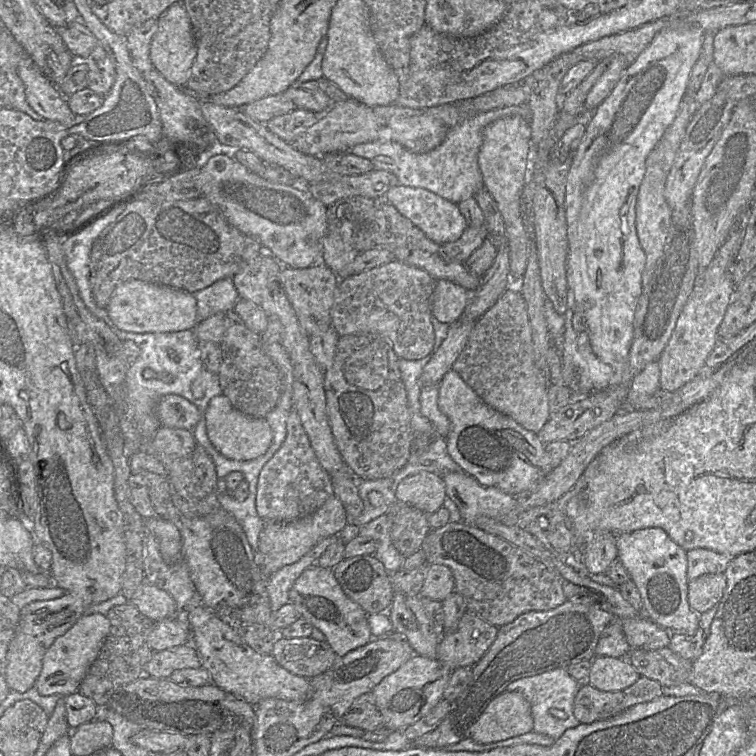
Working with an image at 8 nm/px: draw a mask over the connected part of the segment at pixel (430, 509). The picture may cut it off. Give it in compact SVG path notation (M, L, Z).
M422 471L404 478L399 483L395 496L400 502L432 514L442 507L447 495L442 476Z

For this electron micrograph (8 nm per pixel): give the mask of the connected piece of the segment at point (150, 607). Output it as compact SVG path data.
M145 581L139 586L129 602L154 622L173 618L176 612L176 603L172 596Z

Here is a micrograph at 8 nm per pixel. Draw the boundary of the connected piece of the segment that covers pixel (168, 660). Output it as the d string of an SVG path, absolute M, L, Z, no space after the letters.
M192 643L154 652L144 666L144 674L152 678L169 678L180 669L202 667L202 660Z

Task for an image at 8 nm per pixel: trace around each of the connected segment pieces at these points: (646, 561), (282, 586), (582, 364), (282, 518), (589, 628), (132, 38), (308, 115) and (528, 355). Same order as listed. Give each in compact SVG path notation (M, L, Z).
M660 527L638 529L616 537L617 560L628 571L638 588L644 606L643 617L666 631L693 635L700 627L700 614L688 602L687 551Z
M306 554L297 562L280 568L267 579L266 589L273 612L278 611L283 605L289 603L289 591L293 583L316 560L310 554Z
M679 19L662 29L628 65L610 94L594 110L572 155L565 196L568 296L560 356L563 381L574 395L586 396L602 391L625 379L646 263L636 229L638 193L645 175L646 159L675 119L687 94L690 73L701 55L704 35L699 27Z
M292 408L286 423L286 438L262 468L256 494L256 510L265 521L289 522L319 509L333 495L331 476L319 463L297 411Z
M567 600L552 610L530 611L498 627L495 641L473 666L470 683L452 702L448 715L436 729L412 741L412 745L418 748L444 748L469 738L472 726L488 705L512 682L556 668L566 669L581 661L592 661L596 657L595 650L602 632L614 620L613 614L598 605Z
M149 19L134 27L126 36L133 62L141 73L155 69L150 60L150 46L158 28L158 19Z
M296 108L287 114L270 119L265 125L280 139L292 143L297 136L317 122L318 116L312 111Z
M508 287L475 323L467 344L452 366L491 408L538 435L550 417L545 376L534 362L527 305L517 287Z

